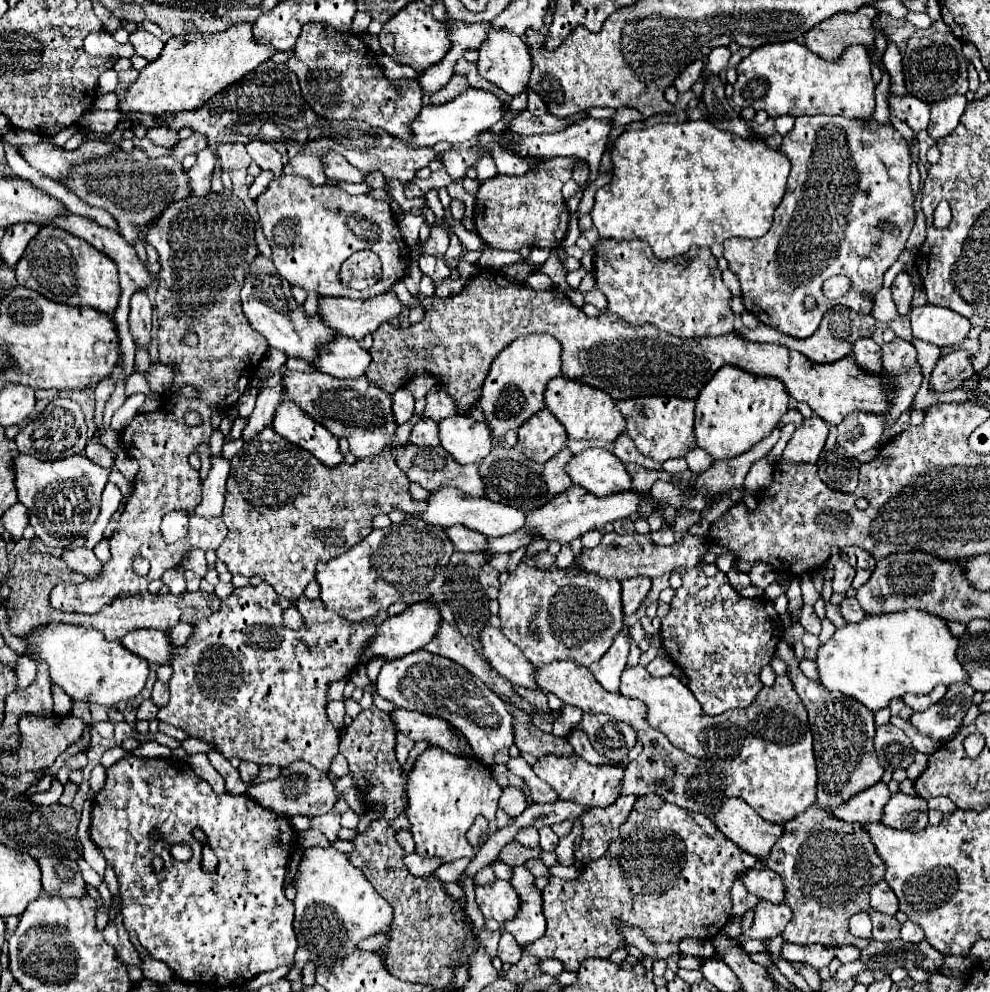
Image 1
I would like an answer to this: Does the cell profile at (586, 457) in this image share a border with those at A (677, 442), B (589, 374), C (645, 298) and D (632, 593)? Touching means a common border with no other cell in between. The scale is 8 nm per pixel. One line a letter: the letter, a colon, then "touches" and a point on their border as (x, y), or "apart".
A: apart
B: apart
C: apart
D: apart

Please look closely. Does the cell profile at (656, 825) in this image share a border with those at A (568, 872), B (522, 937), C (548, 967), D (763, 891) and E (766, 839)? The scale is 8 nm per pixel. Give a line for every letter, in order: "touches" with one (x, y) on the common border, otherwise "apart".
A: touches (568, 879)
B: touches (545, 922)
C: touches (556, 959)
D: touches (748, 869)
E: touches (738, 846)

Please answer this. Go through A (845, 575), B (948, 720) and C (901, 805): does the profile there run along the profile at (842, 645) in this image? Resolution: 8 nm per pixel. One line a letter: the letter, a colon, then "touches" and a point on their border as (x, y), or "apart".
A: apart
B: touches (957, 684)
C: apart

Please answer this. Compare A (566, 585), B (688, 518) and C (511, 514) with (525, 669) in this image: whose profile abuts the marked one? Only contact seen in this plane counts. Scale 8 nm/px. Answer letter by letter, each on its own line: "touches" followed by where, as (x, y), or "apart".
A: touches (518, 647)
B: apart
C: apart

